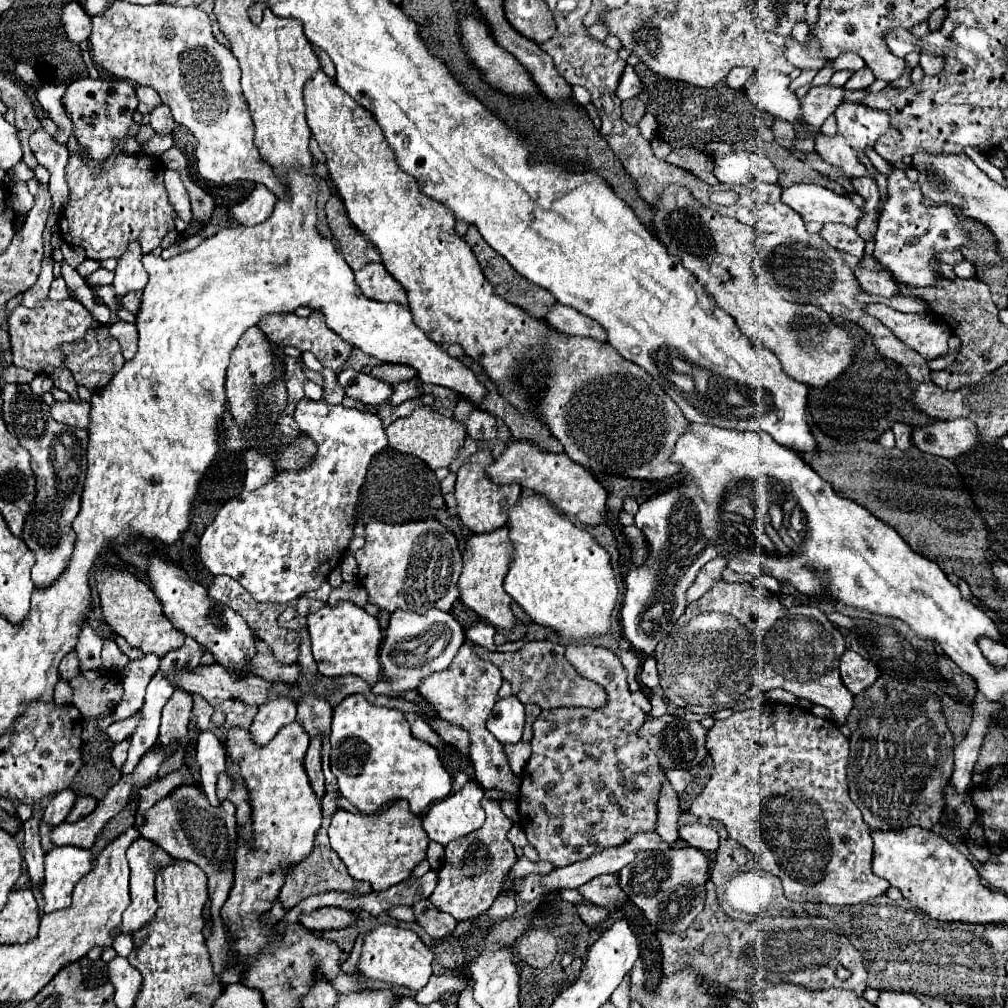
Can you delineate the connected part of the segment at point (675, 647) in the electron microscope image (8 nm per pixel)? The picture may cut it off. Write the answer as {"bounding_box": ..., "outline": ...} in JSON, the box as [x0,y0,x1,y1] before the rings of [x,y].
{"bounding_box":[654,578,854,722],"outline":[[[722,578],[716,580],[700,600],[684,610],[676,620],[674,630],[660,640],[654,650],[664,698],[694,714],[708,716],[722,708],[734,708],[760,692],[782,688],[812,704],[826,706],[838,722],[838,712],[850,712],[854,706],[854,694],[842,684],[838,670],[840,658],[846,650],[844,636],[830,620],[806,616],[804,608],[806,606],[802,604],[786,608],[776,594],[758,590],[752,584],[736,584]]]}

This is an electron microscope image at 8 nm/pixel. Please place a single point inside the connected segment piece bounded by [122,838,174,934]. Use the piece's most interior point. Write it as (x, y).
(146, 859)

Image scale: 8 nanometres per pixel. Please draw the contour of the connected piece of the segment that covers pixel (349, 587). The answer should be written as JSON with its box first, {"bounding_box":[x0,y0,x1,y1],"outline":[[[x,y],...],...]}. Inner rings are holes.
{"bounding_box":[328,582,368,608],"outline":[[[342,582],[340,586],[332,588],[330,598],[328,598],[328,604],[334,606],[334,604],[340,602],[340,600],[348,600],[348,602],[364,608],[364,606],[368,604],[368,598],[366,598],[366,596],[368,596],[366,590],[364,590],[358,582]]]}

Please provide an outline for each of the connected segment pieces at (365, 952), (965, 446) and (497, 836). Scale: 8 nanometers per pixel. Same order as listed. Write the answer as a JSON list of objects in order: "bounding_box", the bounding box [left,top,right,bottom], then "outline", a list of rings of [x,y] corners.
[{"bounding_box":[358,924,432,992],"outline":[[[380,924],[366,934],[358,968],[366,978],[384,980],[388,984],[406,986],[408,990],[418,992],[428,984],[428,978],[432,976],[432,952],[424,946],[424,942],[414,930]]]},{"bounding_box":[914,418,982,458],"outline":[[[958,418],[950,422],[932,422],[924,428],[914,428],[914,444],[928,454],[942,458],[958,458],[974,448],[982,438],[976,426],[968,418]]]},{"bounding_box":[430,798,516,922],"outline":[[[484,798],[482,808],[486,812],[484,826],[446,846],[446,864],[440,870],[438,886],[430,896],[432,904],[440,912],[452,914],[458,922],[474,920],[484,910],[488,910],[488,906],[492,906],[496,894],[502,888],[502,878],[506,876],[508,868],[516,862],[514,846],[508,840],[508,830],[512,828],[512,820],[500,810],[498,800]]]}]

